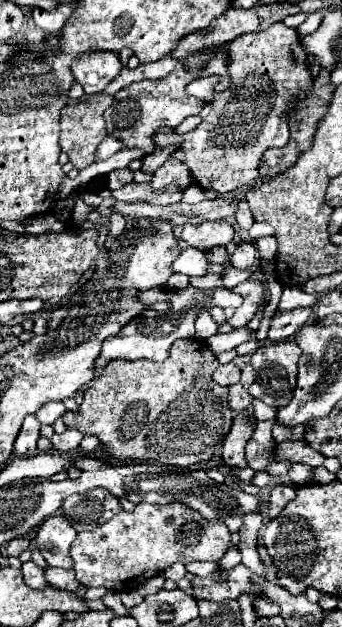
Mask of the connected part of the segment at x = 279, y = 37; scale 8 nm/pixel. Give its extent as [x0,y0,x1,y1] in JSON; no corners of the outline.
[155,23,313,189]

